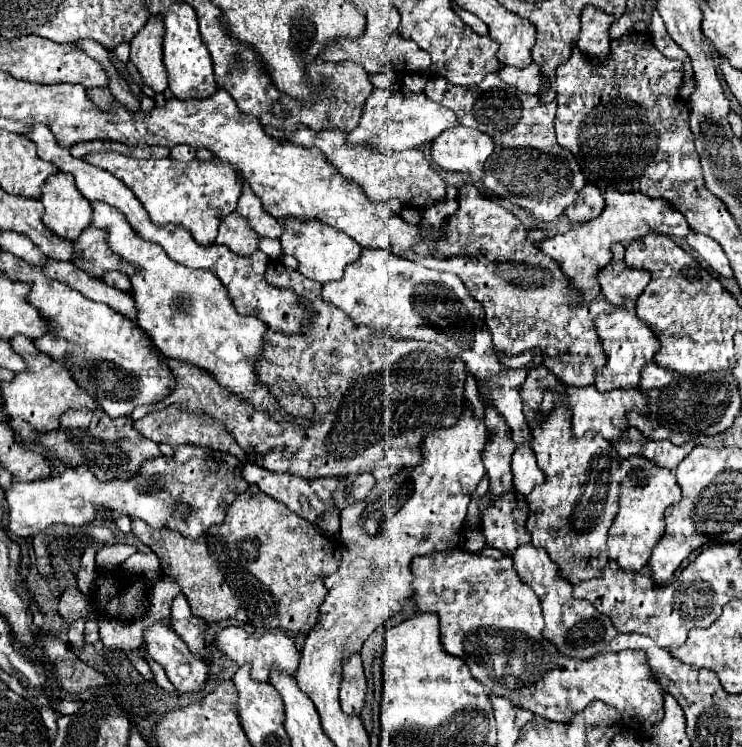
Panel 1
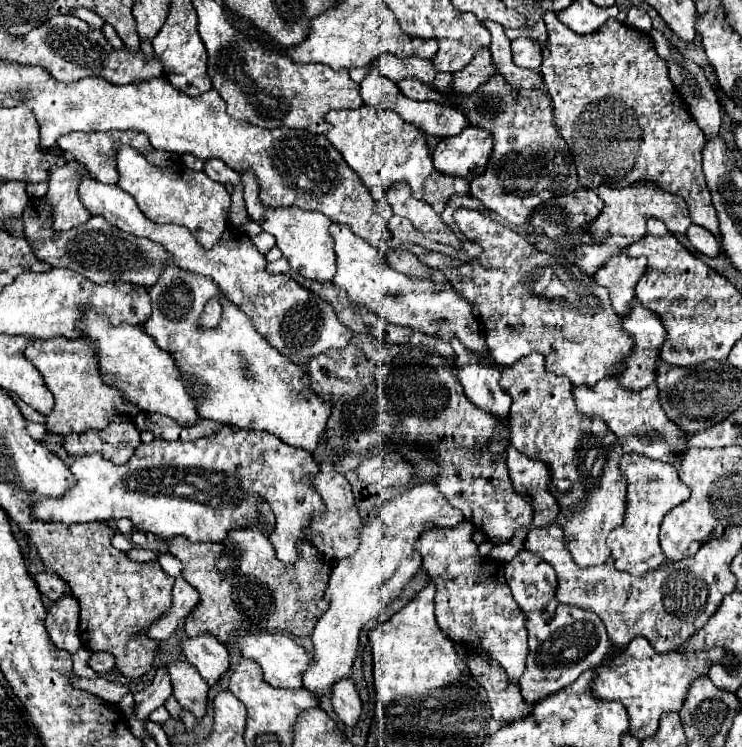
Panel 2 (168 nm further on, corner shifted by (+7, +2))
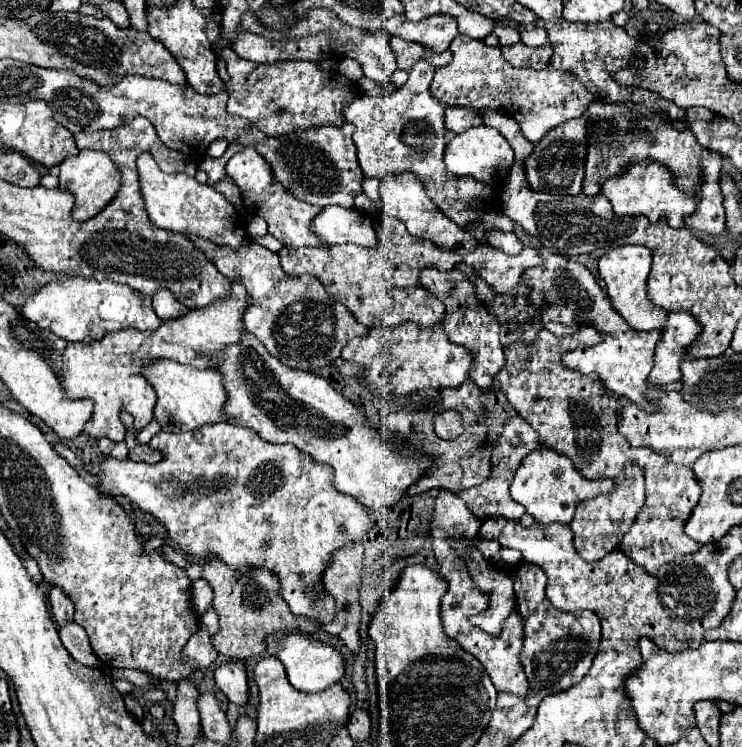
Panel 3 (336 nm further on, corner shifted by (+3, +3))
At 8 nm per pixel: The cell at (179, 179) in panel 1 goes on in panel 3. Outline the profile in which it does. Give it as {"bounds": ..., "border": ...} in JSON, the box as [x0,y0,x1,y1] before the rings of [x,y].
{"bounds":[136,152,244,248],"border":[[[142,152],[136,158],[138,176],[140,176],[140,192],[146,204],[148,218],[154,226],[170,230],[170,232],[186,232],[198,234],[218,246],[238,248],[244,240],[244,224],[232,202],[226,200],[210,184],[200,184],[194,176],[188,174],[166,174],[158,168],[154,158],[148,152]]]}

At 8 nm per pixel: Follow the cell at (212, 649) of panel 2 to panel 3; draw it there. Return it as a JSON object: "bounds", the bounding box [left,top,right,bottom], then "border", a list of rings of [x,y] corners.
{"bounds":[214,660,248,704],"border":[[[228,660],[222,662],[214,670],[214,680],[216,686],[226,694],[226,698],[234,704],[246,704],[246,694],[248,694],[248,684],[246,684],[246,668],[238,660]]]}

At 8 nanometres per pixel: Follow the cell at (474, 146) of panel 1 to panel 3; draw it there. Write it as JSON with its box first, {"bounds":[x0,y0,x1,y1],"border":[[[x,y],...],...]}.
{"bounds":[444,126,514,184],"border":[[[478,126],[454,136],[446,144],[444,162],[446,162],[446,170],[454,176],[472,176],[484,184],[502,184],[514,162],[514,152],[506,142],[506,138],[496,128]]]}

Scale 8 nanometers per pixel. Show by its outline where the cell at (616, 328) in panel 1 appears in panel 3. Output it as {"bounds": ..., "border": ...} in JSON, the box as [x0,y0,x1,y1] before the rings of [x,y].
{"bounds":[648,312,700,386],"border":[[[670,312],[666,326],[662,328],[662,338],[658,340],[654,352],[654,368],[648,376],[650,386],[666,386],[680,380],[678,364],[684,356],[684,348],[696,338],[700,324],[688,312]]]}

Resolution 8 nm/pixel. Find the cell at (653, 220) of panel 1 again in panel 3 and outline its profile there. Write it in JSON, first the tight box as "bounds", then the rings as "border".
{"bounds":[600,160,696,228],"border":[[[654,160],[632,162],[626,174],[608,178],[602,184],[600,192],[610,200],[616,216],[646,216],[652,222],[656,222],[658,218],[666,218],[672,228],[684,228],[684,218],[696,210],[696,198],[680,192],[674,186],[672,172]]]}

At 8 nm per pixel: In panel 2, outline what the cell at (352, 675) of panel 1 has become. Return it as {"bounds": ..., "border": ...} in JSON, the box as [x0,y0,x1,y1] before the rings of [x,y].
{"bounds":[332,679,360,727],"border":[[[340,679],[332,687],[332,705],[336,715],[346,727],[354,727],[360,719],[360,695],[352,683],[352,679]]]}

